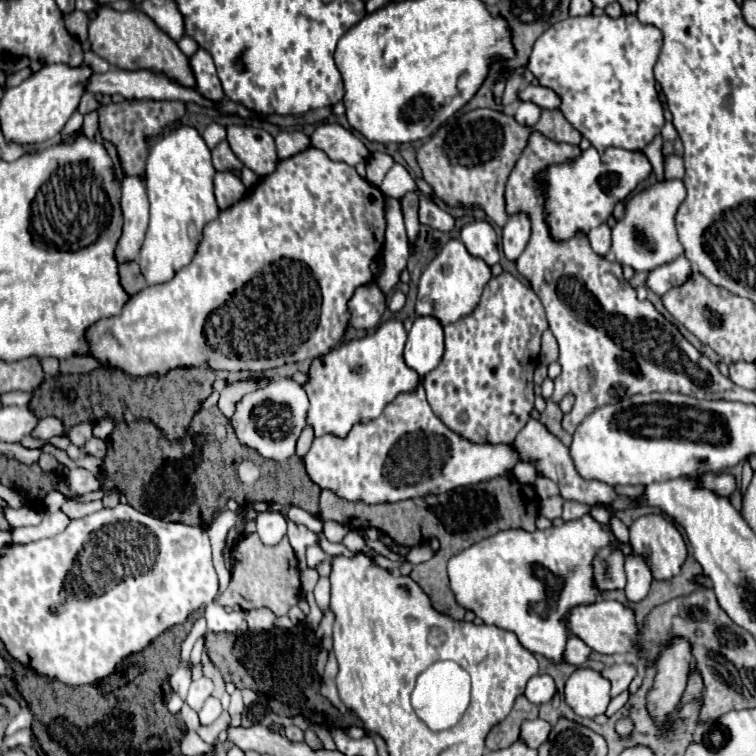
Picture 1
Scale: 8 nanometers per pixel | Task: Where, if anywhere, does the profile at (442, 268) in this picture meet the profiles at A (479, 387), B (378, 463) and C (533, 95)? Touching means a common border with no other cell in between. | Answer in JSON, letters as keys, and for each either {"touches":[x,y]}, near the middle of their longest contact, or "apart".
{"A":{"touches":[473,308]},"B":"apart","C":"apart"}

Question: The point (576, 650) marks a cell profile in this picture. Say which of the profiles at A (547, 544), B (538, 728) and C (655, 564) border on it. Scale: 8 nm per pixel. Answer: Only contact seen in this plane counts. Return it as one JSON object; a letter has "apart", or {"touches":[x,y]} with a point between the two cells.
{"A":{"touches":[564,647]},"B":"apart","C":"apart"}

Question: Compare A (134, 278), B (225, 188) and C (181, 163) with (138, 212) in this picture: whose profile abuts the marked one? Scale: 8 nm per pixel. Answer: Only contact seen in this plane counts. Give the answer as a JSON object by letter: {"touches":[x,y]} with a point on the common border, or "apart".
{"A":{"touches":[127,261]},"B":"apart","C":{"touches":[148,217]}}

